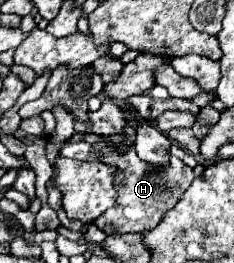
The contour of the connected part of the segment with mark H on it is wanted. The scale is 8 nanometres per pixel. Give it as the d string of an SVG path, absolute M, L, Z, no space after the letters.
M130 144L124 154L116 150L110 156L100 158L104 164L110 164L118 168L118 180L114 180L114 188L118 192L114 208L110 208L104 216L100 216L94 224L104 234L124 234L124 232L144 232L154 228L160 218L174 208L174 204L182 198L182 192L192 184L194 172L190 166L186 166L180 158L172 156L170 162L164 168L150 168L144 160L138 160L138 154L134 152L134 146Z

